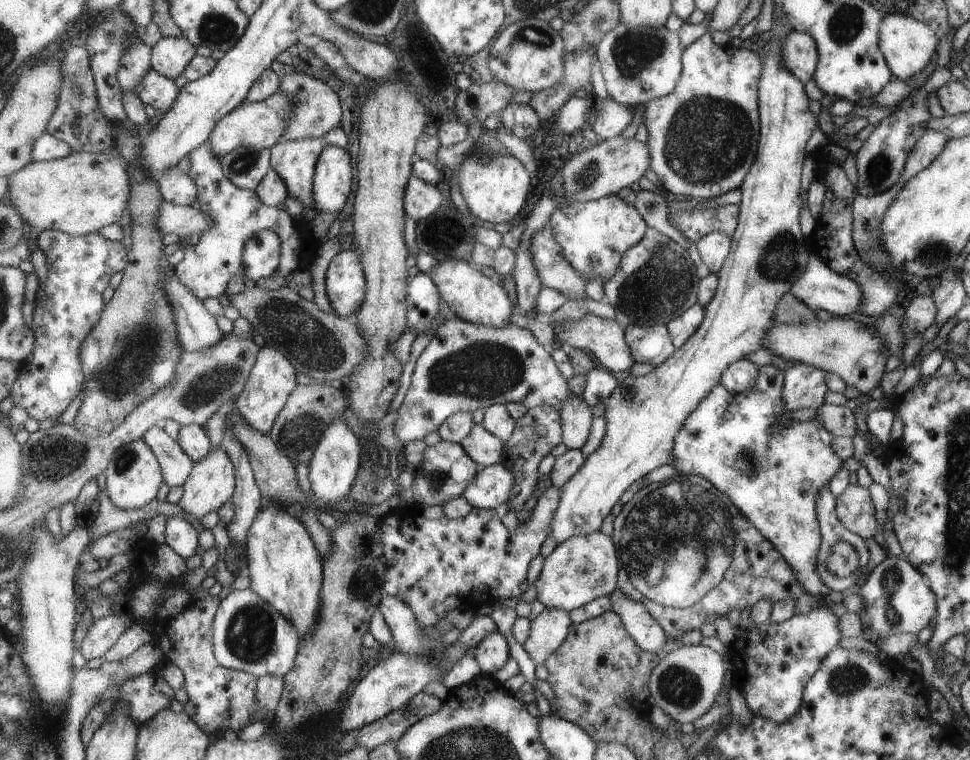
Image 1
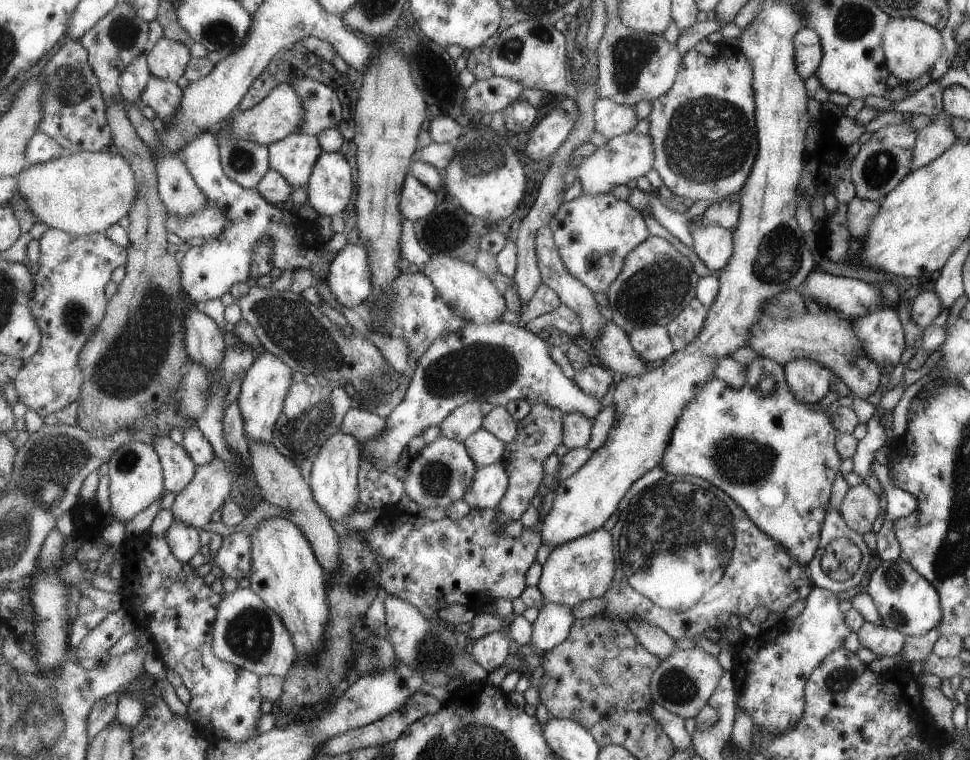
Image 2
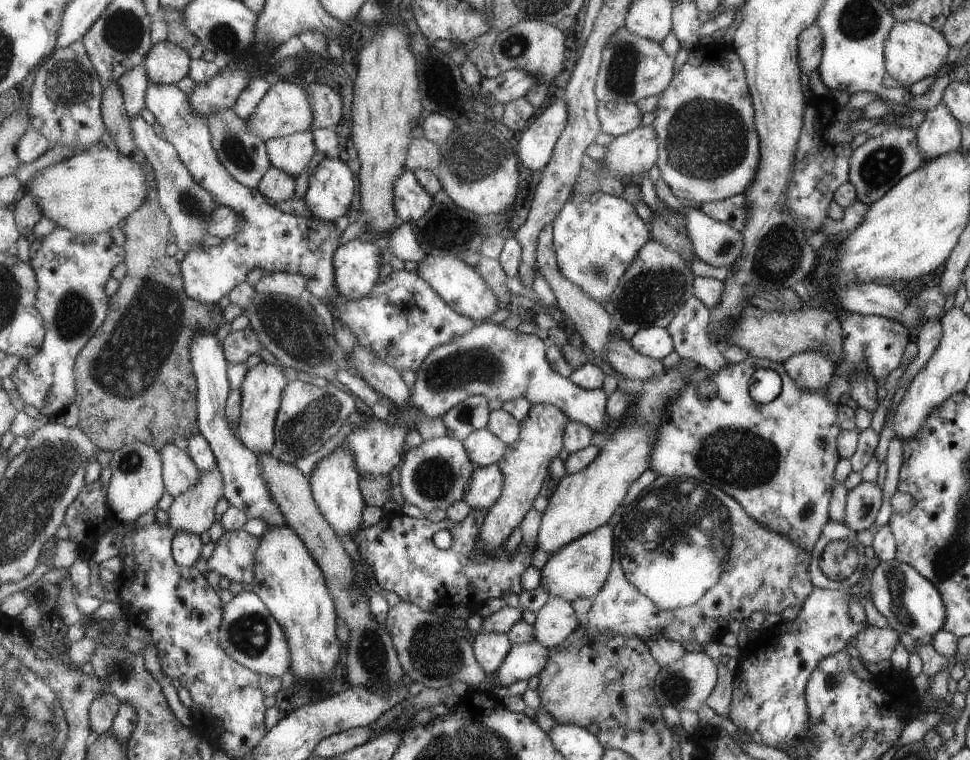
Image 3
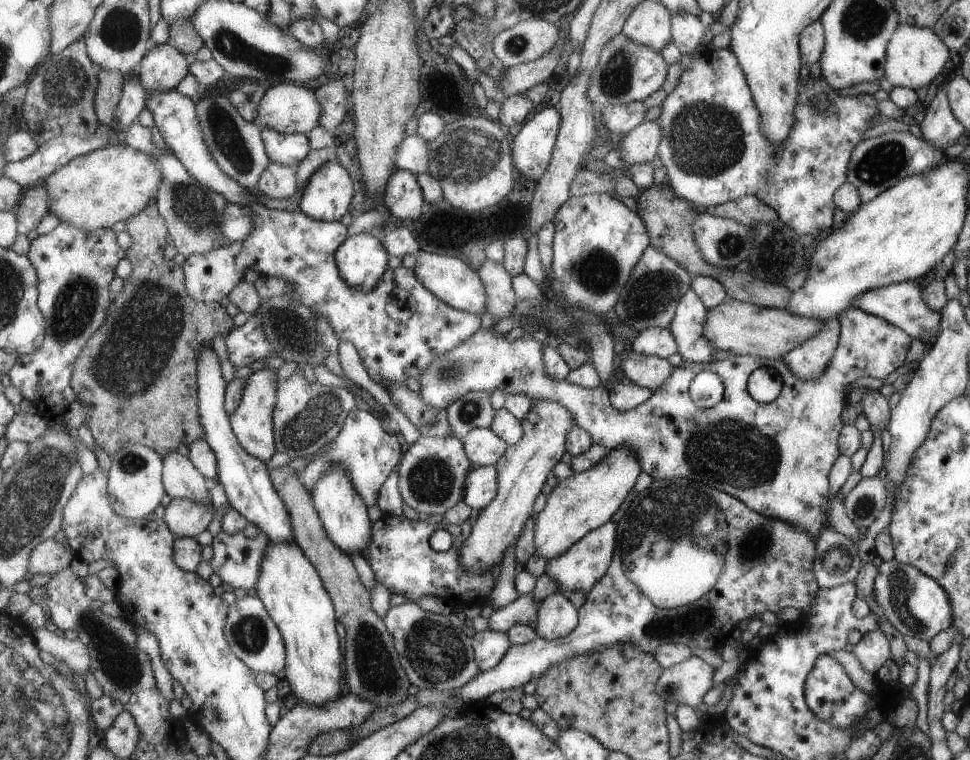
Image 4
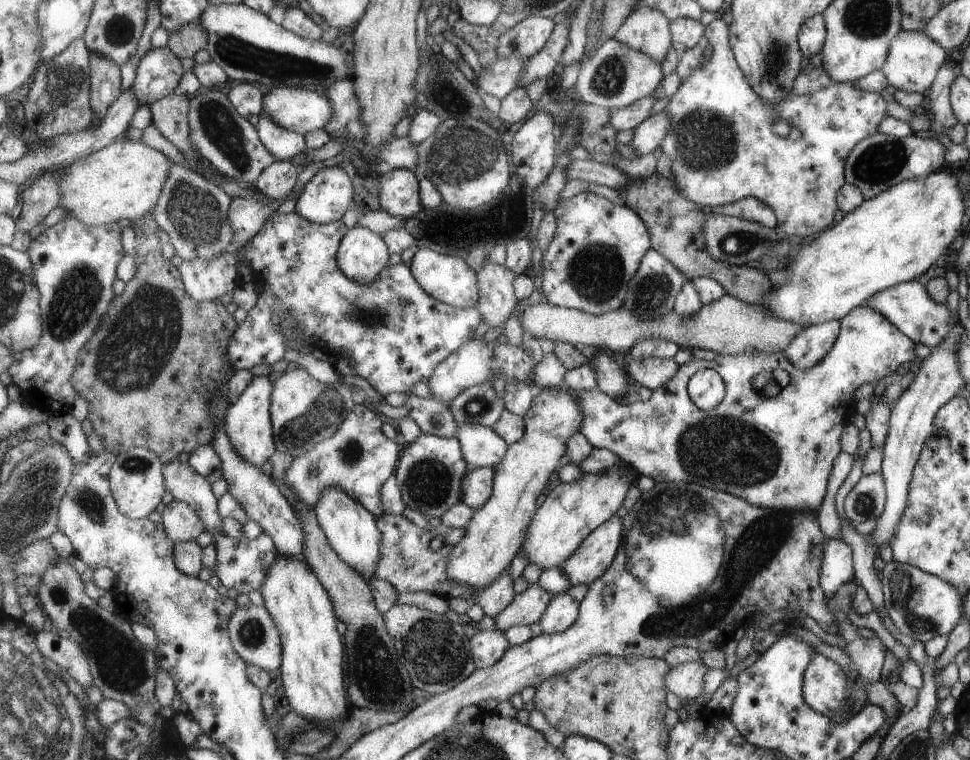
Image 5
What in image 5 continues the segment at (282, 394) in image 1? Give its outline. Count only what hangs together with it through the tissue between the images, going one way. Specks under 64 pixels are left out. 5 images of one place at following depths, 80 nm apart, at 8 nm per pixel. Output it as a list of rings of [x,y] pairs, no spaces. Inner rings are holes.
[[[269,375],[256,376],[238,401],[228,408],[224,416],[226,431],[238,453],[258,467],[263,466],[277,452],[271,412],[274,385],[275,382],[269,380]]]

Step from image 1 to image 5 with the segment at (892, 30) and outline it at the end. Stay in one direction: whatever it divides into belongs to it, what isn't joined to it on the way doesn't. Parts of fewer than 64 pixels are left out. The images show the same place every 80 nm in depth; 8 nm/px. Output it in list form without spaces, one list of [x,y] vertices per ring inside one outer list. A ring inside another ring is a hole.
[[[904,31],[891,37],[887,49],[887,56],[880,68],[889,85],[903,92],[917,92],[922,94],[931,88],[940,66],[947,58],[947,52],[937,41],[934,41],[925,31]]]

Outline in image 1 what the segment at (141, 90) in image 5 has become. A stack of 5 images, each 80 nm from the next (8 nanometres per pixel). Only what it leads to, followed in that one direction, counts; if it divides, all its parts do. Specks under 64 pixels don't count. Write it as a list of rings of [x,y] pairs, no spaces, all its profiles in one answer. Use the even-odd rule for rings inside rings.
[[[163,37],[152,50],[152,68],[167,78],[176,79],[197,56],[197,48],[186,37]]]

